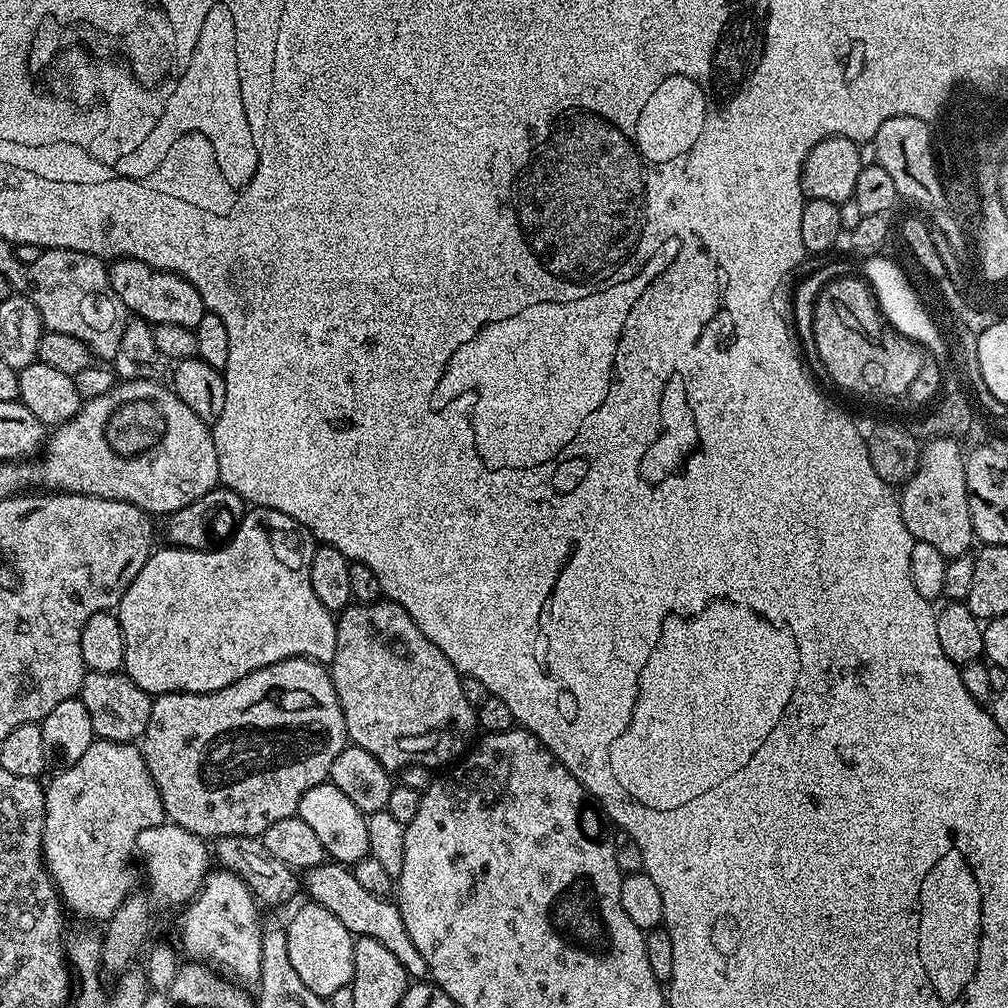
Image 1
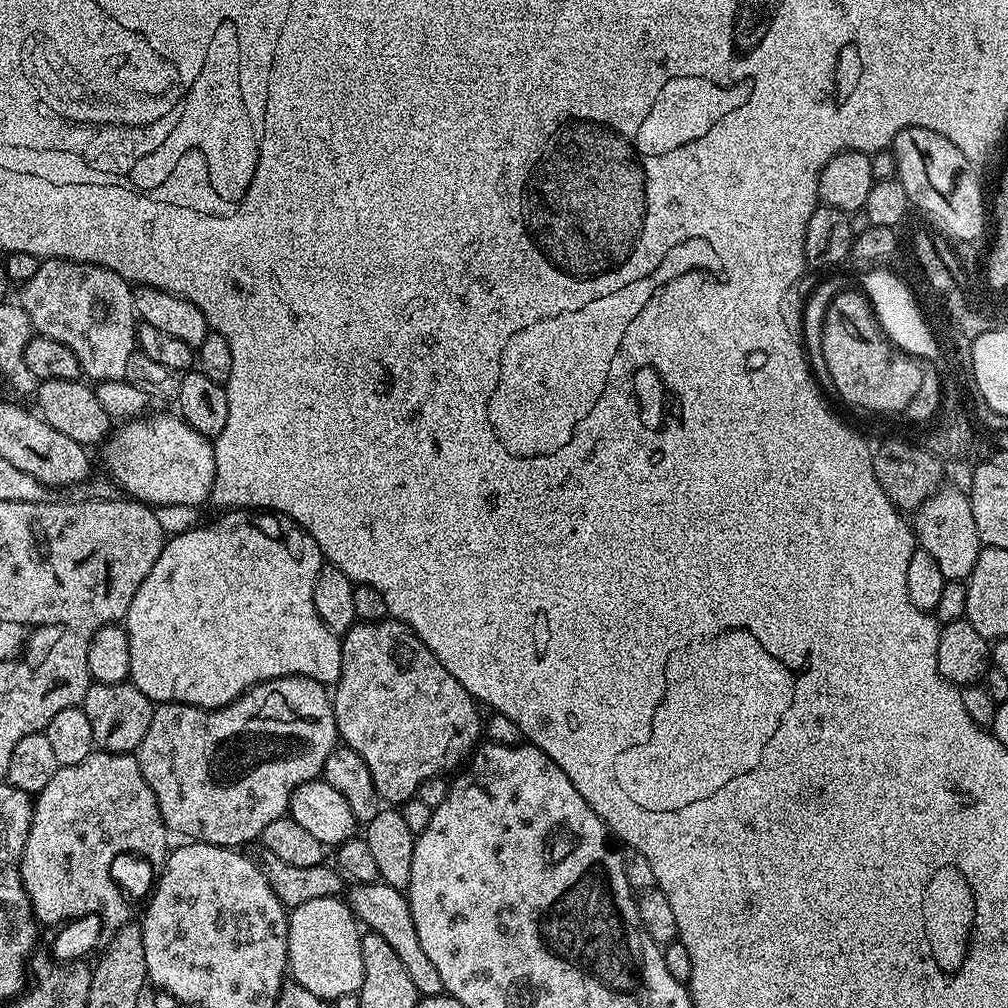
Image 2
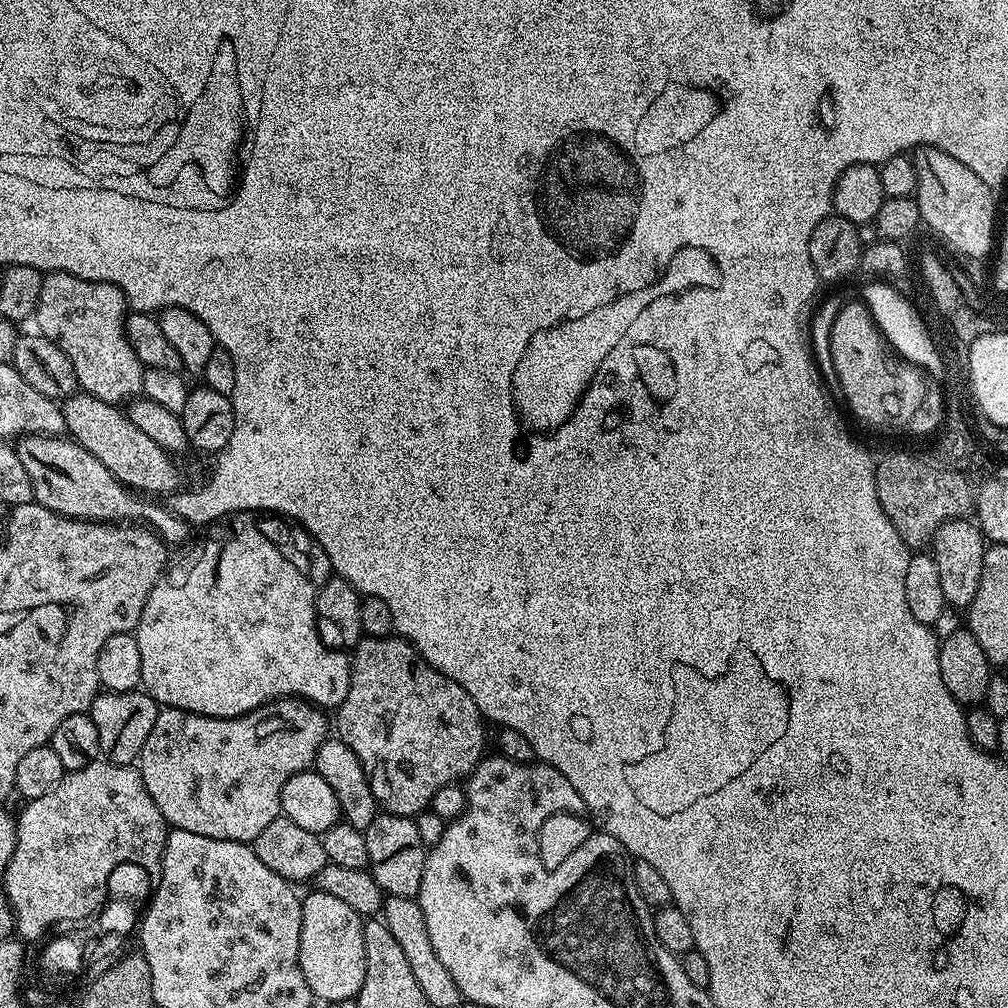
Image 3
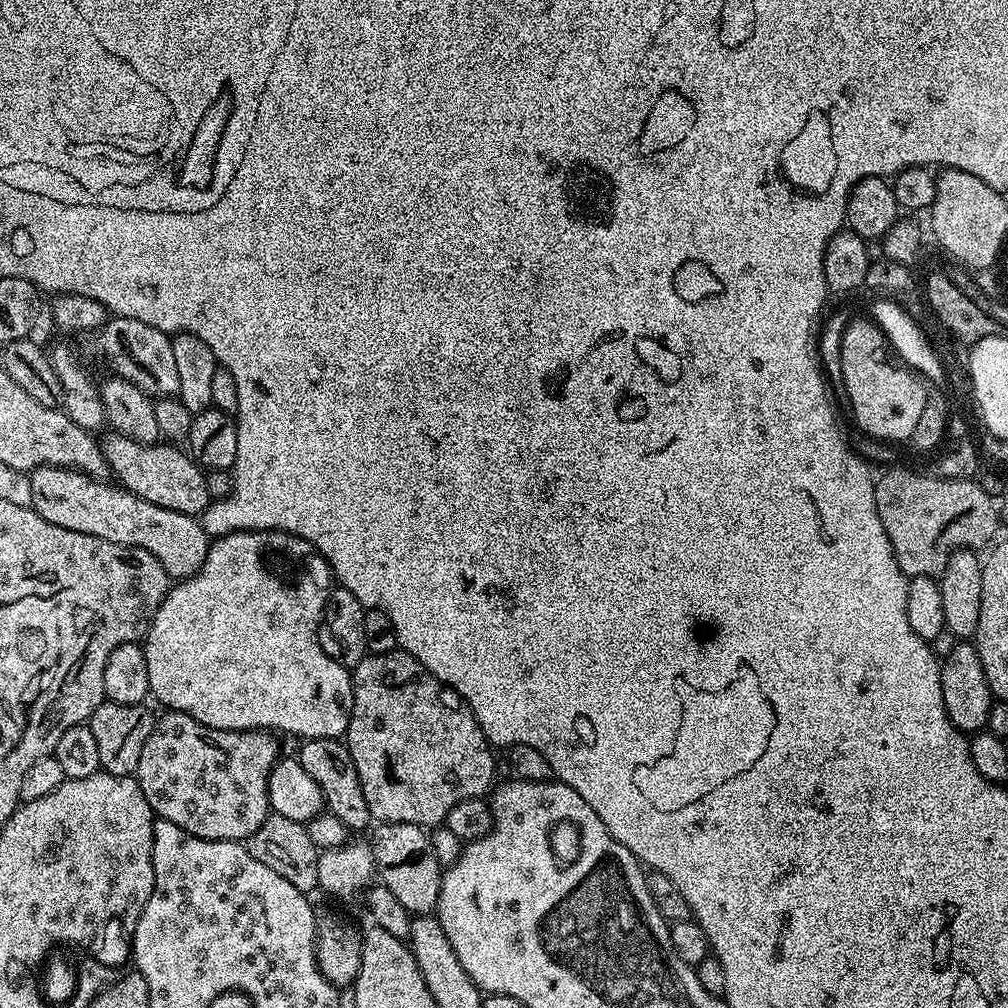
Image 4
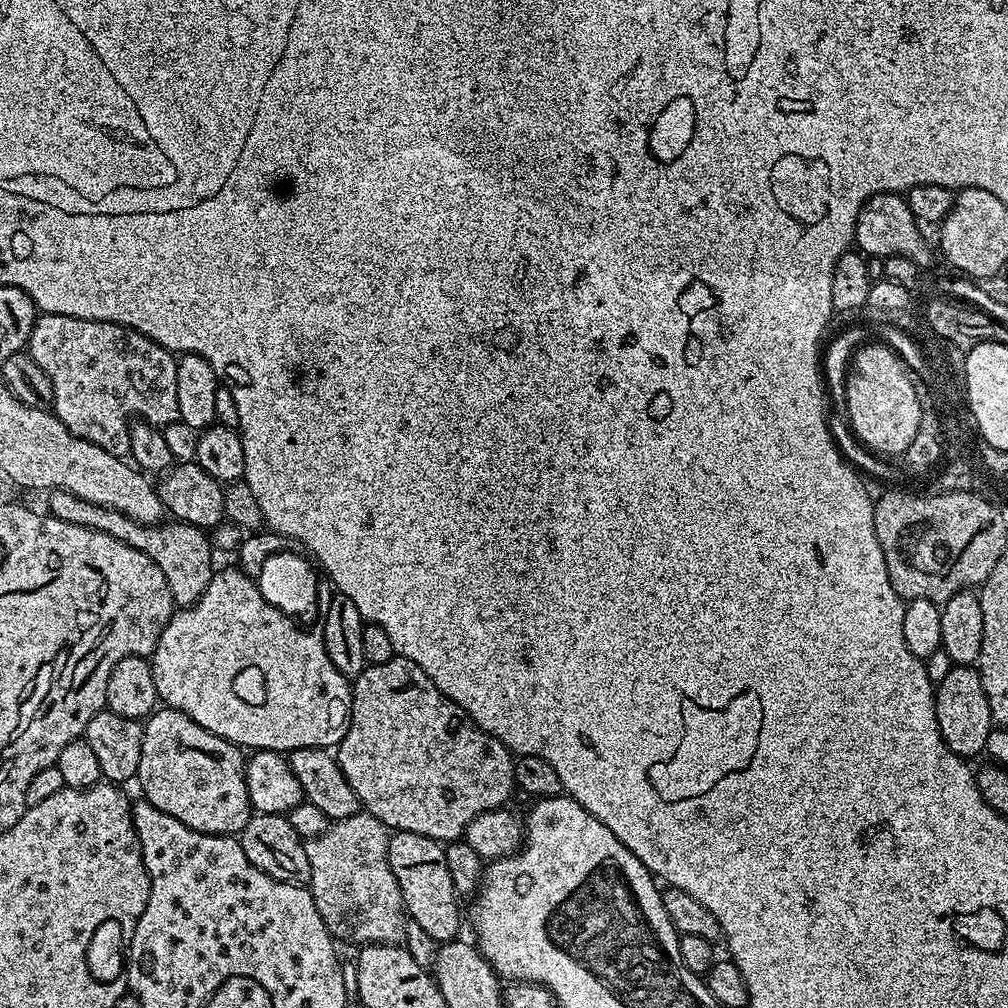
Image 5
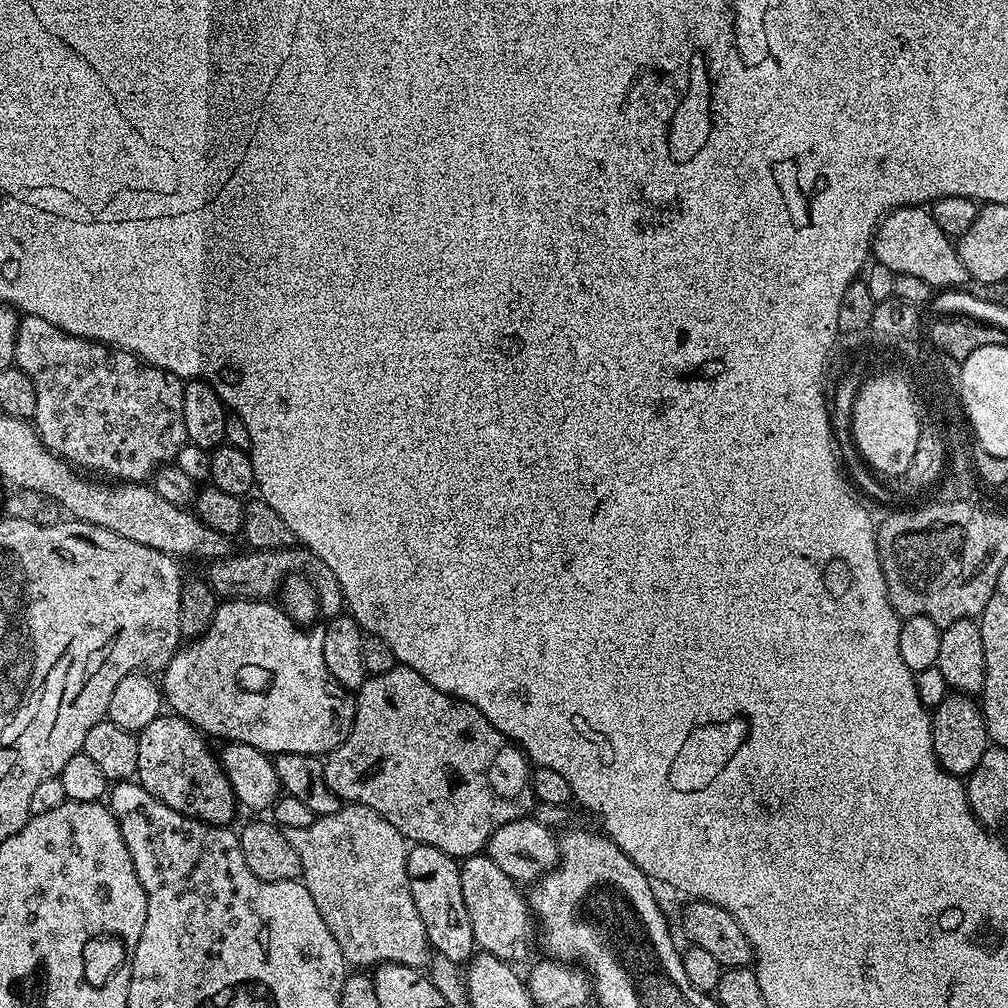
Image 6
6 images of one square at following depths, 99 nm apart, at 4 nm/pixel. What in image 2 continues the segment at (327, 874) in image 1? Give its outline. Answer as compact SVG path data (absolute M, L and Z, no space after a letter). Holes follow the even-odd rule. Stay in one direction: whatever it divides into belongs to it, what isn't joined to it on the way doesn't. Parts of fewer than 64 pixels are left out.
M383 882L352 884L346 892L346 903L357 921L367 931L378 934L382 938L386 938L386 942L390 942L390 947L394 949L394 954L398 954L402 966L406 966L406 974L410 974L410 982L414 982L421 997L439 996L444 992L438 970L430 963L430 958L426 958L426 954L418 942L418 930L414 930L414 918L410 914L408 898L401 889Z

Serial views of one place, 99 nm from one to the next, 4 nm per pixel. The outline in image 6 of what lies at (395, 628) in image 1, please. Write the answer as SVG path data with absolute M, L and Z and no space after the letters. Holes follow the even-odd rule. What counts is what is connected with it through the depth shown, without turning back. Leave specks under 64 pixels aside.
M397 666L386 670L386 674L369 676L364 685L355 693L354 703L356 713L352 719L351 732L333 752L327 753L324 760L326 786L330 786L330 790L334 790L334 794L341 802L370 806L370 810L382 814L382 818L386 818L386 822L390 822L390 826L394 826L394 830L403 834L405 840L434 846L453 858L481 855L487 849L488 840L494 834L494 830L498 830L498 826L506 826L506 822L514 822L531 813L534 805L532 778L530 764L524 753L506 738L506 734L502 734L497 728L490 726L488 719L474 705L467 704L464 700L458 700L454 696L448 696L442 690L430 686L430 682L426 682L426 678L422 678L422 674L418 674L418 670Z

